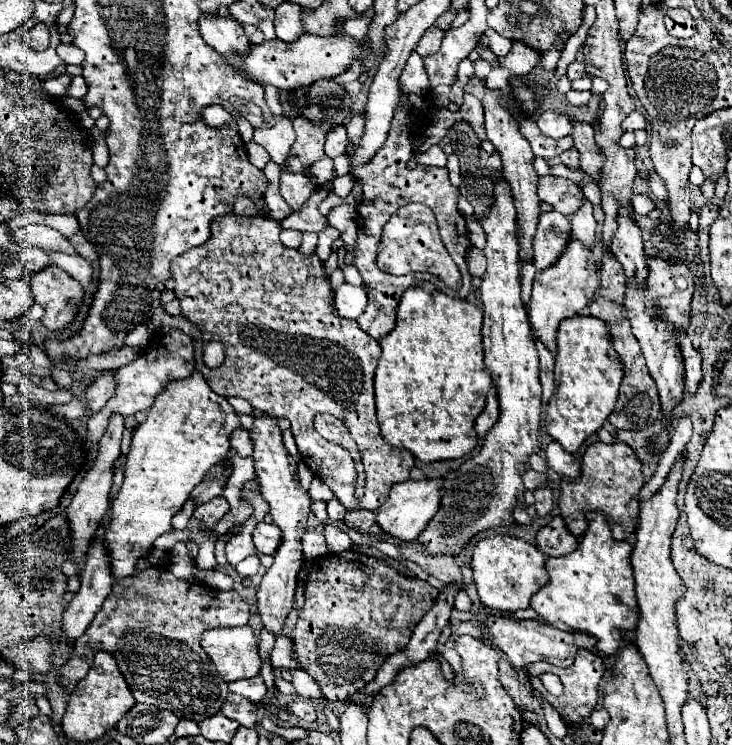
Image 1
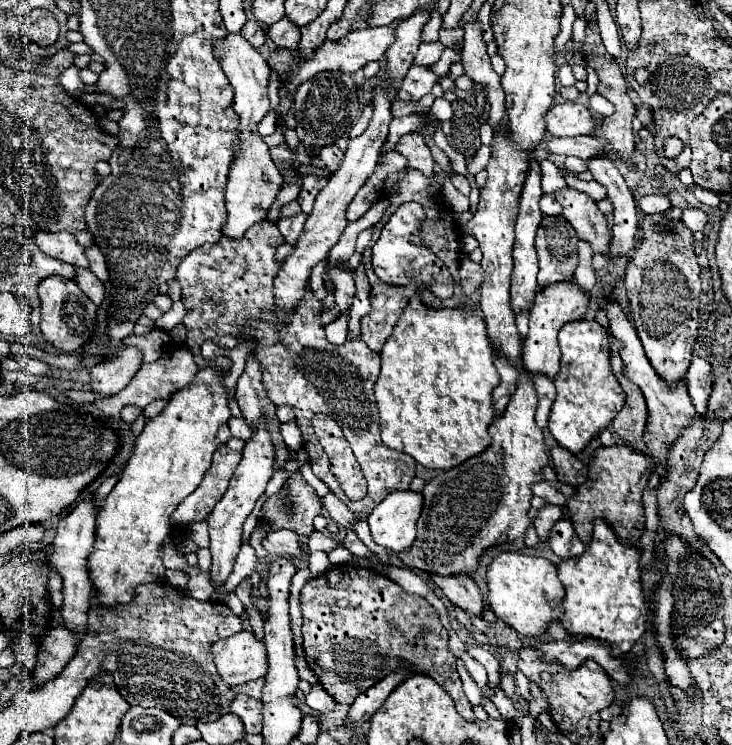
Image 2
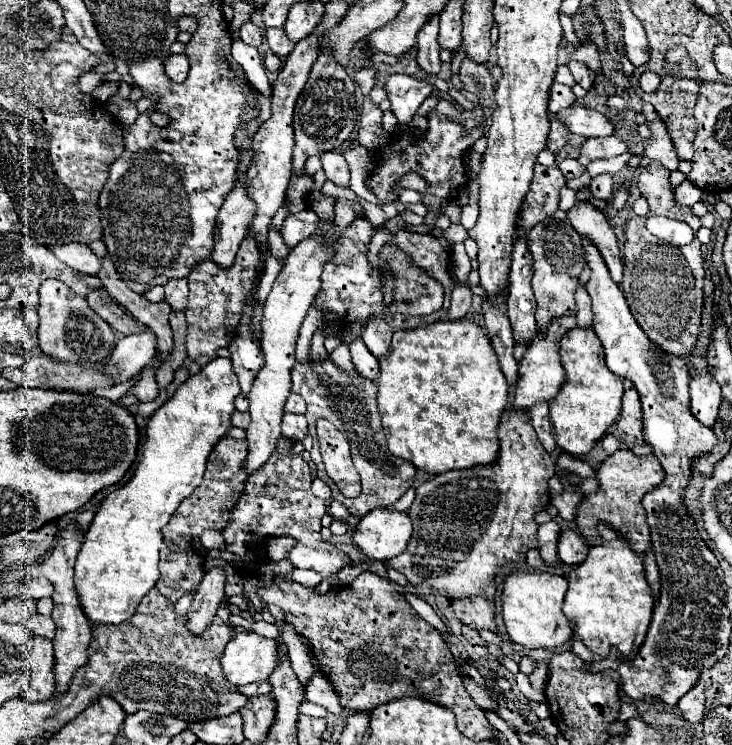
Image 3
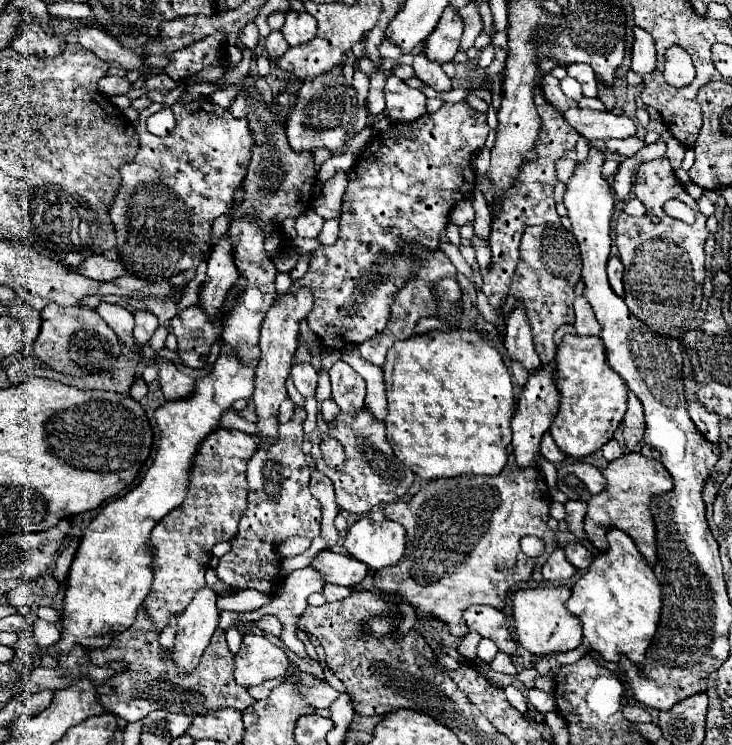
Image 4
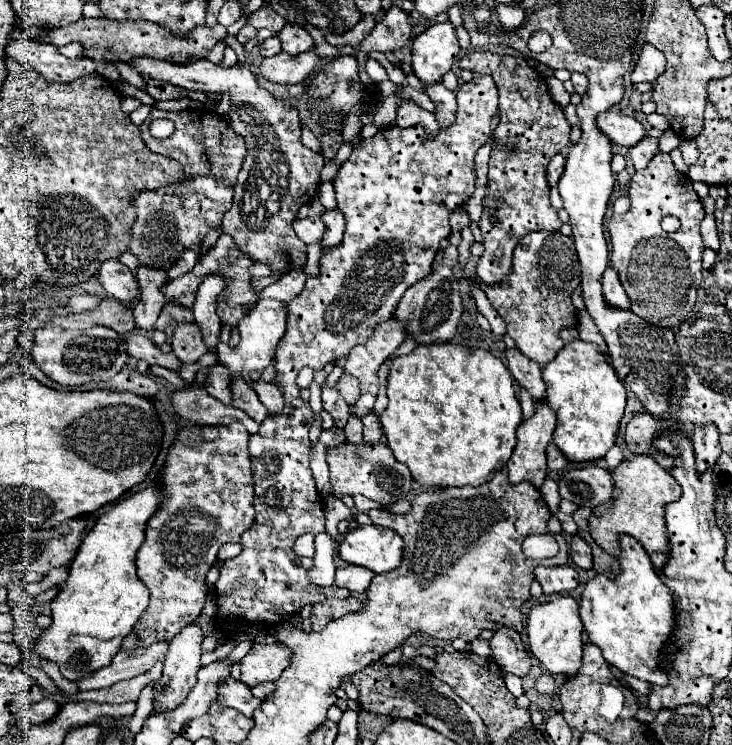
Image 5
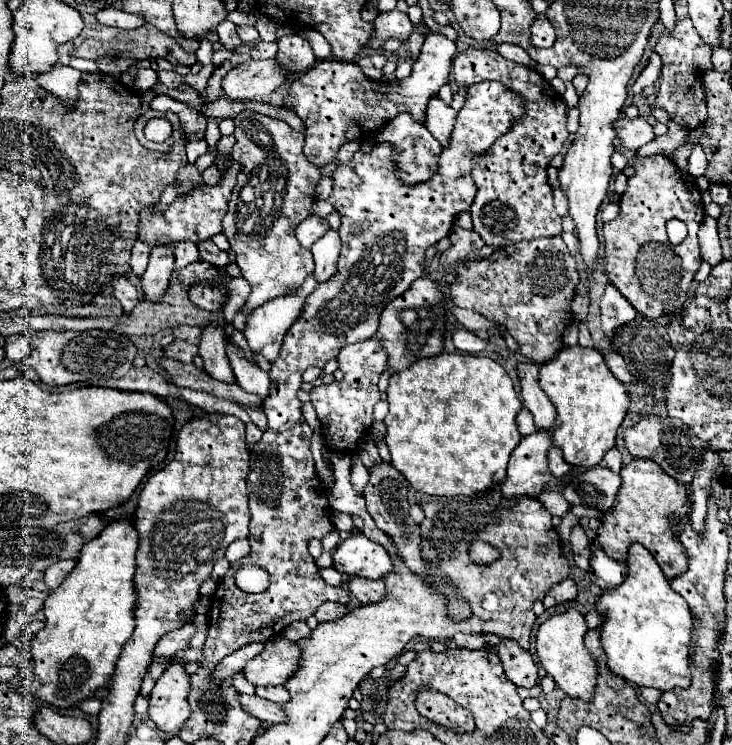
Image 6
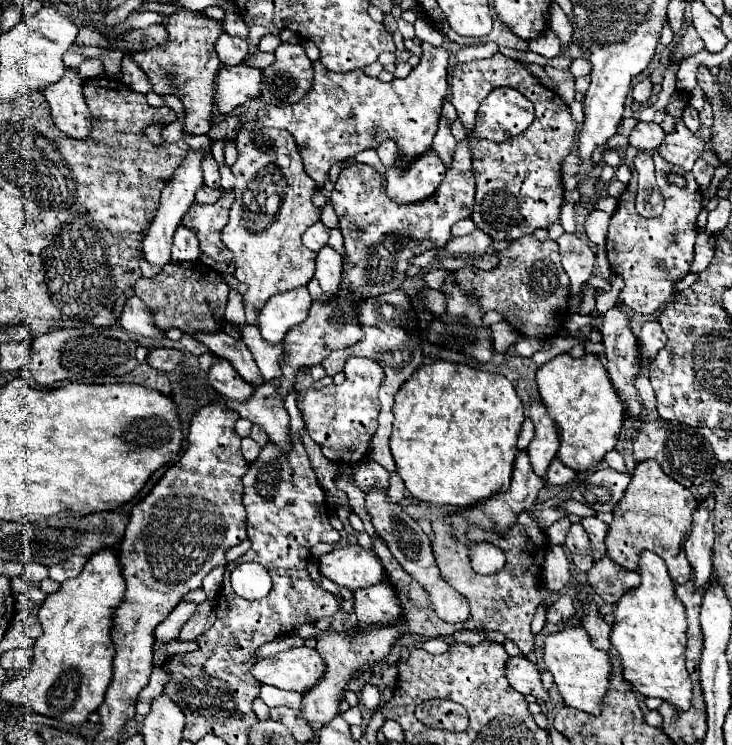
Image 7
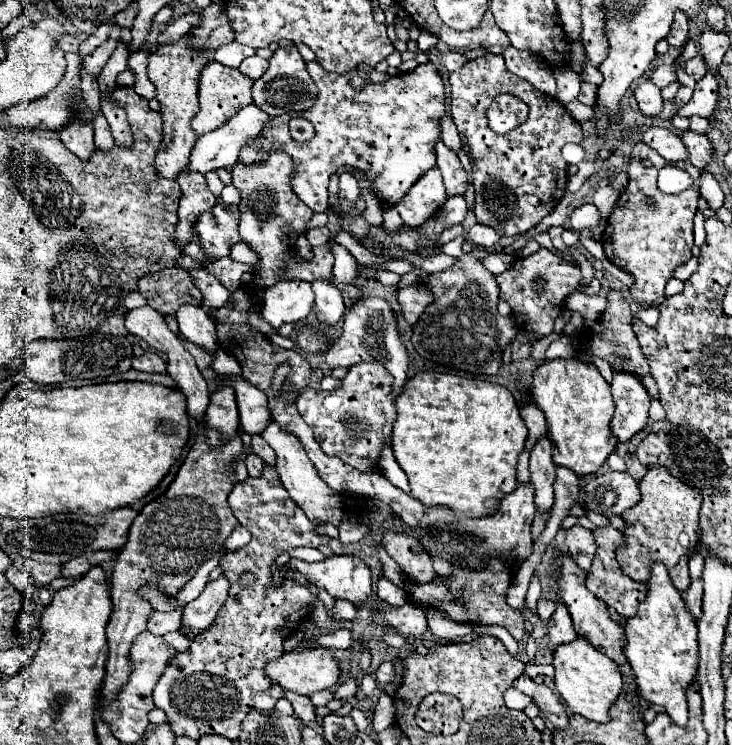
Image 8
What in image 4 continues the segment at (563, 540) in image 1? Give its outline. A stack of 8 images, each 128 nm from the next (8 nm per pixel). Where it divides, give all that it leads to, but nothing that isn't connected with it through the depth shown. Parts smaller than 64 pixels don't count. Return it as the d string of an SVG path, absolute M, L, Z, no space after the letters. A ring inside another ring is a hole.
M570 542L566 544L564 548L564 554L566 558L578 568L578 570L586 570L590 564L592 564L592 552L588 548L584 548L580 542Z

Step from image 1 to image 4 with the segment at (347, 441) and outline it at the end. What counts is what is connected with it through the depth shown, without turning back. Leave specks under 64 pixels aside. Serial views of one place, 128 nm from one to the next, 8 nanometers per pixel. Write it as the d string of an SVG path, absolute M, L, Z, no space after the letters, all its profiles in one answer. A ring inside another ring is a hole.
M324 438L322 440L322 454L324 454L324 460L330 468L342 468L344 464L344 450L342 446L332 440L332 438Z

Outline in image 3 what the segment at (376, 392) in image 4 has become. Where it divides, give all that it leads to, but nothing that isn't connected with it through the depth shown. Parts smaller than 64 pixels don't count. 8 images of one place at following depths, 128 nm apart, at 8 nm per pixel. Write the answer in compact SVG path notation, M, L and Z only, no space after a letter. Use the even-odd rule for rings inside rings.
M360 338L352 340L348 344L348 350L350 350L350 356L352 356L352 364L356 368L356 372L366 378L366 380L376 380L378 374L380 374L380 368L378 368L378 360L368 352L368 348L364 346L364 342Z

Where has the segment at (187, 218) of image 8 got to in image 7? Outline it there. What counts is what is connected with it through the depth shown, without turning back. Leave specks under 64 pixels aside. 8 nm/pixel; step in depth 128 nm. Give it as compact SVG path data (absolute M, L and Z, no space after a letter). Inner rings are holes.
M202 186L202 188L198 188L194 202L198 202L198 204L214 204L214 200L218 200L218 196L222 196L222 190L212 190L208 186ZM178 226L174 232L174 244L172 244L172 258L176 262L194 262L200 256L198 240L194 232L190 232L186 226Z

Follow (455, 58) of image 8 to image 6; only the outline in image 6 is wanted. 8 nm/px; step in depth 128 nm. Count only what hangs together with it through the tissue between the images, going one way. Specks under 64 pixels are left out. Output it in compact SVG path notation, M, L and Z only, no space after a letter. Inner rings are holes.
M496 44L494 50L498 50L504 58L510 58L514 62L520 62L520 64L526 64L526 66L536 68L536 62L526 52L522 52L522 48L518 48L518 46L512 46L512 44Z

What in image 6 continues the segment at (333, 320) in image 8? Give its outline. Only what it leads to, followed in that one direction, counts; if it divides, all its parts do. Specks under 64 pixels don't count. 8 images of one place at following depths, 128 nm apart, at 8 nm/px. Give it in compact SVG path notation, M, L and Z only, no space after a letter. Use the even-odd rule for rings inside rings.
M328 230L312 246L312 254L314 254L314 262L316 262L316 270L314 270L316 282L326 282L326 280L330 280L330 276L334 276L340 248L342 248L340 238L338 238L338 232L334 232L334 230Z

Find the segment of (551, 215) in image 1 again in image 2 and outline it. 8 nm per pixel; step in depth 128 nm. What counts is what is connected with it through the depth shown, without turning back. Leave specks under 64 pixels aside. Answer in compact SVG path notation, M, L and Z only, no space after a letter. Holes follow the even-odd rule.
M548 216L542 220L536 232L538 250L538 288L546 284L558 284L562 280L574 280L574 270L578 266L578 236L570 222L564 218Z

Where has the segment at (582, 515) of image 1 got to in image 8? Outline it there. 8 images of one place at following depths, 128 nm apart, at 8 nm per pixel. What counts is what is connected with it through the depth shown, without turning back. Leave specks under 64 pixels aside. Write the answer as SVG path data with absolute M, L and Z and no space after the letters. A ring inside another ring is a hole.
M662 466L648 468L646 476L640 480L640 494L642 500L622 514L626 520L626 542L616 552L618 562L632 580L642 584L650 580L650 568L654 566L654 562L662 562L668 568L676 590L684 592L690 586L688 558L698 550L700 544L698 512L702 496L694 488L674 478Z

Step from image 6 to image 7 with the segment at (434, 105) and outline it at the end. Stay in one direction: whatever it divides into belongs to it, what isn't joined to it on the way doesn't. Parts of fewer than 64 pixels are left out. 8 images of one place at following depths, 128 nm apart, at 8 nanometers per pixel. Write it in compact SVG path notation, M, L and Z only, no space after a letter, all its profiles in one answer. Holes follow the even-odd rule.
M440 118L440 124L438 124L438 132L434 136L434 144L432 144L432 150L438 154L438 158L444 162L446 168L450 168L452 164L452 154L456 150L456 140L450 132L450 126L444 118Z

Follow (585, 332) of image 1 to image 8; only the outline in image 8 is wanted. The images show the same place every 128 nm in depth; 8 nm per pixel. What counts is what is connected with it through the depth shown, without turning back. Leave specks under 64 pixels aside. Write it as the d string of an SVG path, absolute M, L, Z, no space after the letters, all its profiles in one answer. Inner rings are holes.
M576 358L544 362L534 372L532 398L546 414L548 438L554 444L554 464L570 468L578 476L598 472L598 468L606 462L618 444L610 432L610 418L614 412L610 386L600 376L598 368Z

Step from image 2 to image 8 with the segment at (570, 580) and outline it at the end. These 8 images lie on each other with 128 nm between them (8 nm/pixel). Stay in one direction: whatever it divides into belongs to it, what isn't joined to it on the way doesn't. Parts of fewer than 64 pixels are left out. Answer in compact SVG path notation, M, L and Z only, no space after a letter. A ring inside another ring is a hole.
M654 564L652 578L648 582L648 598L638 606L638 614L626 620L626 638L628 644L624 648L626 658L636 674L638 692L650 704L658 704L666 710L666 714L678 724L684 726L688 722L688 706L686 706L686 688L698 676L698 642L696 642L696 620L690 616L680 592L672 586L668 570L664 564Z

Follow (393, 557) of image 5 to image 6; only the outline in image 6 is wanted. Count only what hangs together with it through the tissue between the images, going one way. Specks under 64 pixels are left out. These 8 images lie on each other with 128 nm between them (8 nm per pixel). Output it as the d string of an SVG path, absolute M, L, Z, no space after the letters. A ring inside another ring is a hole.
M354 534L340 542L332 554L334 570L346 576L360 576L368 580L380 580L392 568L392 560L386 550L368 540L364 534Z

